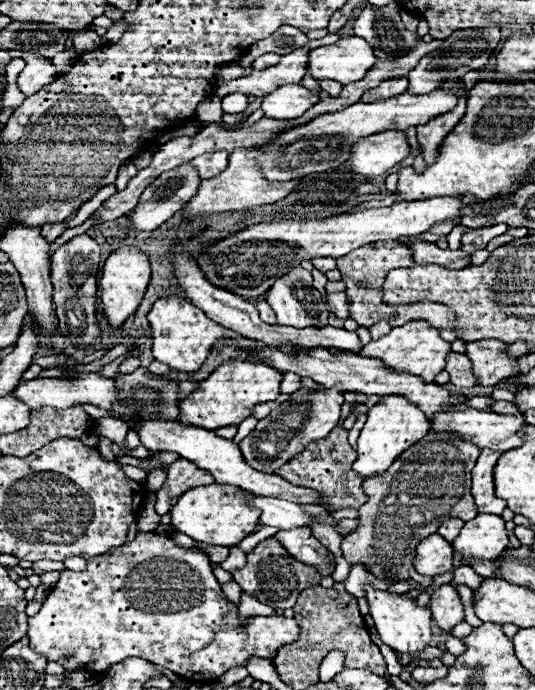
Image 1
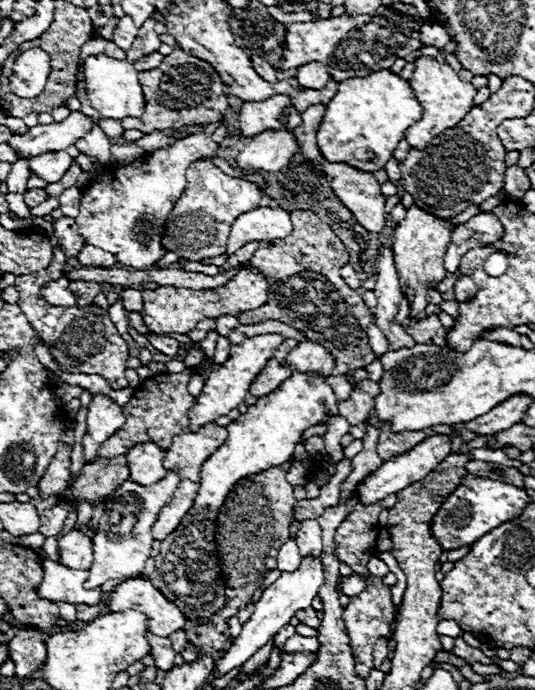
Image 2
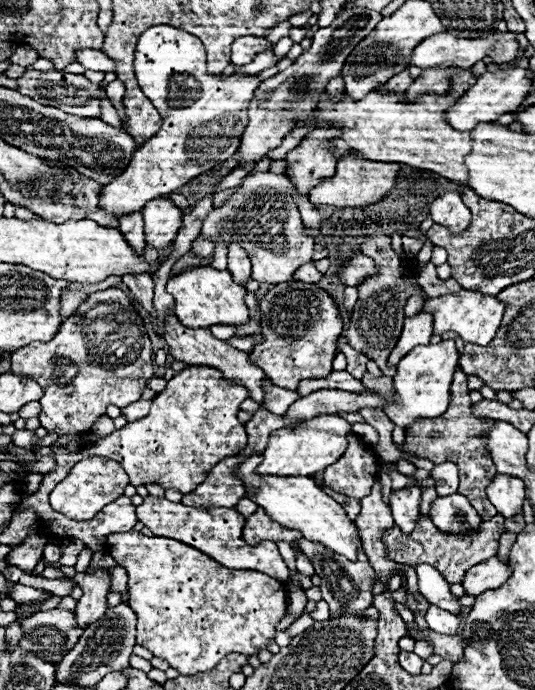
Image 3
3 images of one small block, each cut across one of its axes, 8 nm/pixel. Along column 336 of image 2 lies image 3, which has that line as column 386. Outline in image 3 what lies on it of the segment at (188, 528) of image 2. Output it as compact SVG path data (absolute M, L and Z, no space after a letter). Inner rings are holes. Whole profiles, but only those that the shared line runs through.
M452 338L442 340L438 344L412 348L412 352L408 352L398 364L398 374L394 376L394 388L398 392L400 402L386 404L388 418L396 426L408 426L416 418L436 418L444 414L450 404L450 386L456 370L458 370L458 350Z

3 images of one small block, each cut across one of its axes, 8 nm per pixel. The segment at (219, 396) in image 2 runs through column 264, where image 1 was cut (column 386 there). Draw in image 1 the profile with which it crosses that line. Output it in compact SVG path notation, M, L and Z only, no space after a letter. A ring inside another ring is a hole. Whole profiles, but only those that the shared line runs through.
M412 320L404 326L392 328L386 336L380 336L378 340L366 344L360 350L360 356L380 358L392 370L406 370L416 376L424 376L424 380L428 382L434 382L434 376L446 368L448 352L452 352L450 344L440 338L440 332L434 326L430 326L426 320Z

